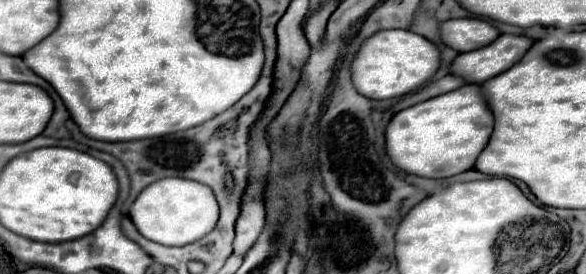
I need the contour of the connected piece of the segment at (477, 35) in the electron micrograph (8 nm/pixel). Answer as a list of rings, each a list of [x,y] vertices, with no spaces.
[[[479,17],[449,19],[441,25],[441,39],[455,51],[475,51],[499,37],[499,29]]]

